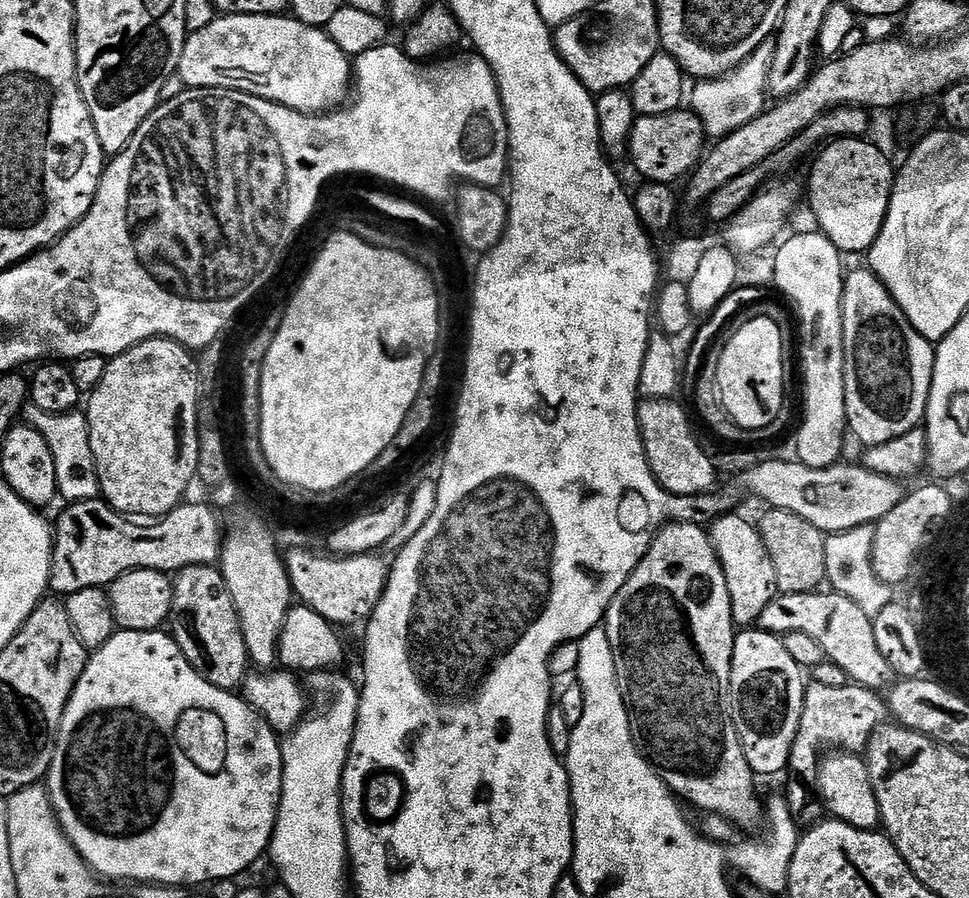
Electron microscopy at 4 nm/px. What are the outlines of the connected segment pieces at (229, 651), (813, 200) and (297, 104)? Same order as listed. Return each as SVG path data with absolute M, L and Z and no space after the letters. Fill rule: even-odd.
M195 564L180 568L172 581L168 626L180 652L190 662L191 668L212 685L224 691L237 689L243 683L250 657L244 635L240 632L239 616L219 569Z
M864 138L834 140L825 143L816 154L812 173L808 176L808 204L816 215L815 227L824 233L827 240L834 242L841 254L865 253L878 238L880 228L884 225L884 216L888 213L888 197L894 179L894 168L888 165L889 157Z
M222 14L215 18L187 35L176 59L185 87L238 89L309 114L327 111L339 103L334 91L340 80L347 74L349 77L348 60L321 27L284 14Z

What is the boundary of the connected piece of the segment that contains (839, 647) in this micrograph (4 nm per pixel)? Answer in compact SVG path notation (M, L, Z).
M813 590L773 595L770 603L762 610L758 624L768 634L797 632L806 635L818 643L825 657L843 670L845 677L855 685L880 690L880 687L885 687L886 665L870 643L870 632L866 624L864 628L867 618L858 605L836 591Z

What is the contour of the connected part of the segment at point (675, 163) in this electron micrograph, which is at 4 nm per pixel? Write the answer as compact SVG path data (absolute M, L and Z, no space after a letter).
M691 110L667 112L661 116L640 116L628 133L626 156L632 159L637 174L644 176L640 178L671 185L672 180L678 179L687 171L689 173L696 166L705 147L704 140L706 141L704 125Z

